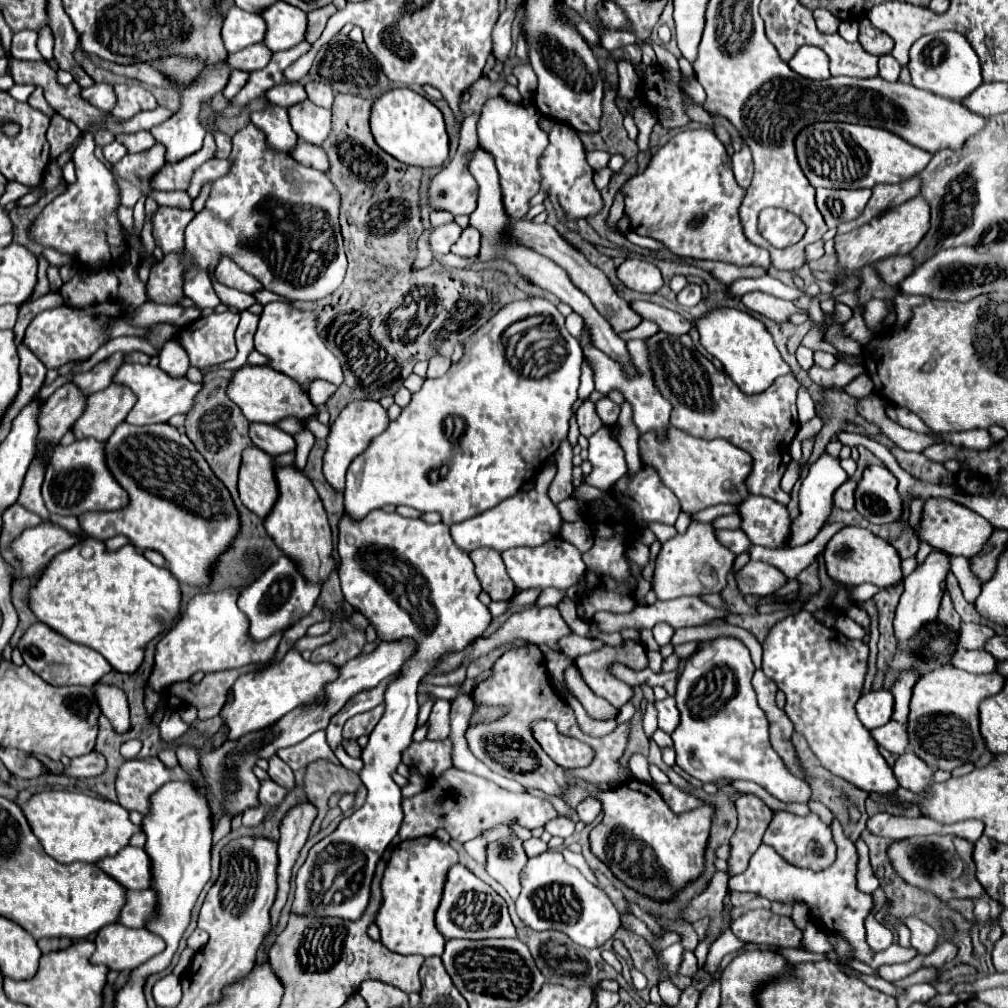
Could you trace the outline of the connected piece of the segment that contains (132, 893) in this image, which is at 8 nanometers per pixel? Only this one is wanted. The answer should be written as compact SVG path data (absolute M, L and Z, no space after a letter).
M127 890L125 892L125 906L121 908L117 922L123 926L129 926L129 928L143 928L145 916L153 916L153 900L155 900L153 890Z

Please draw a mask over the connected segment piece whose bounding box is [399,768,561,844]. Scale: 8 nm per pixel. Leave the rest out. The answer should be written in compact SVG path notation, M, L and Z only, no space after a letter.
M459 768L445 770L439 778L429 782L429 786L421 794L403 798L403 812L405 820L399 832L401 840L433 836L435 830L445 828L448 834L451 834L451 840L457 840L461 844L481 836L485 830L491 830L499 824L519 824L527 830L533 830L561 816L549 798L535 798L523 792L509 792L487 778L463 772Z

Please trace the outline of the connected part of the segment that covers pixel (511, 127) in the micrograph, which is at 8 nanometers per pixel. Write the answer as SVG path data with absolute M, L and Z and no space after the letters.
M489 98L483 106L481 120L477 126L479 144L485 152L489 152L495 160L501 178L501 192L503 192L503 206L509 218L521 220L529 212L531 198L541 188L541 172L539 172L539 158L547 146L547 134L537 126L539 112L535 108L523 108L519 104L505 102L503 98Z

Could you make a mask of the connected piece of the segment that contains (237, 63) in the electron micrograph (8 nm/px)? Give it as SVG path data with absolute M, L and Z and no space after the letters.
M251 44L249 48L243 48L227 56L227 64L231 64L231 68L245 70L245 72L263 68L269 60L271 60L271 52L269 48L265 48L265 44Z

